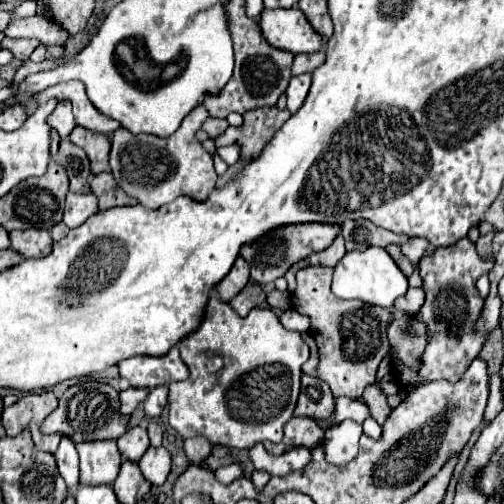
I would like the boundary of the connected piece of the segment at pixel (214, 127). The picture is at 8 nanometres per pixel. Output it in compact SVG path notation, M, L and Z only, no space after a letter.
M212 117L206 119L204 125L202 125L202 129L210 135L210 139L214 139L214 137L220 135L220 133L224 133L226 127L228 127L228 121L226 121L226 119L212 119Z

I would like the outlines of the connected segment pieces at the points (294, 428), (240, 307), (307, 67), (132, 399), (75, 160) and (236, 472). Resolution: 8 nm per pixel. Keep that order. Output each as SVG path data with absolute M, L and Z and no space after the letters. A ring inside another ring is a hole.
M292 417L286 425L284 425L284 439L278 445L272 445L270 441L264 443L264 447L272 453L272 455L282 455L294 447L318 447L324 441L324 431L318 427L318 423L314 419L308 417Z
M250 283L250 285L246 285L246 287L230 301L230 307L232 307L238 315L244 317L244 315L248 315L250 309L262 305L264 301L266 301L266 295L264 295L262 287L256 285L256 283Z
M316 51L316 53L306 53L306 55L296 55L294 57L294 65L292 65L292 75L300 75L300 73L312 73L316 67L320 67L326 61L326 53L324 51Z
M126 389L126 391L120 391L120 413L122 415L130 415L148 395L148 389Z
M56 131L50 133L50 157L68 171L70 191L74 193L88 193L88 177L90 177L90 163L86 153L76 147L68 139L60 139Z
M230 463L230 465L220 467L214 475L216 475L216 479L218 479L220 483L230 483L230 481L242 477L242 467L240 467L240 463Z

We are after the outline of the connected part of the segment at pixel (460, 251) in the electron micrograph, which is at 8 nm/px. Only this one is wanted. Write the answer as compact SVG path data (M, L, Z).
M468 237L460 239L452 247L438 247L430 255L424 255L418 263L418 271L422 277L422 289L426 293L424 305L414 315L414 319L420 319L426 325L426 349L420 355L420 367L404 367L404 373L396 375L396 383L402 389L412 389L418 383L428 383L434 379L446 379L450 383L456 383L468 365L478 357L484 341L488 339L490 331L478 333L476 321L482 315L484 299L480 297L476 289L476 279L484 273L488 273L494 267L494 261L484 261L476 253L474 241Z

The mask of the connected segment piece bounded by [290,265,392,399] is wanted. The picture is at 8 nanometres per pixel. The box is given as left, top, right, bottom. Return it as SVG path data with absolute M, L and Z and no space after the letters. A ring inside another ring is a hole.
M304 267L296 273L298 287L290 297L292 309L310 319L310 335L314 337L320 353L320 363L316 367L318 379L326 381L334 397L362 397L366 385L376 383L376 369L380 361L388 355L390 343L386 337L388 323L392 323L390 309L366 305L356 299L338 299L330 291L330 267Z

